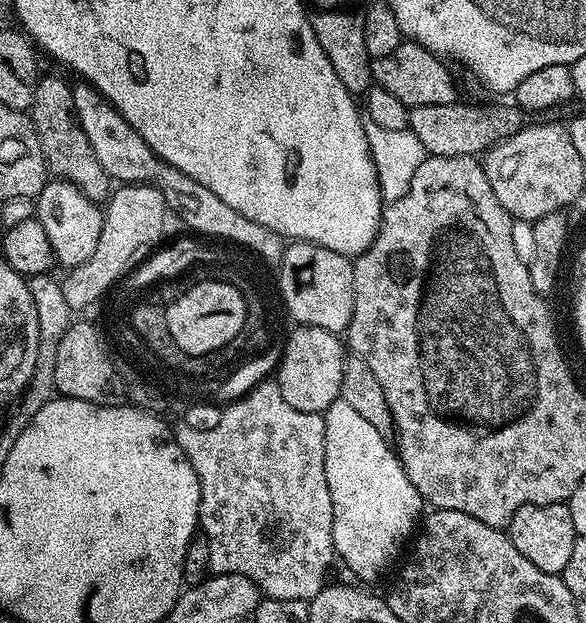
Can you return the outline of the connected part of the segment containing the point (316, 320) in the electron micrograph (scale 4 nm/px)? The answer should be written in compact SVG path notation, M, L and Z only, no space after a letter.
M288 243L280 264L279 294L282 307L287 307L296 325L321 326L321 330L346 333L353 318L352 261L320 244Z

